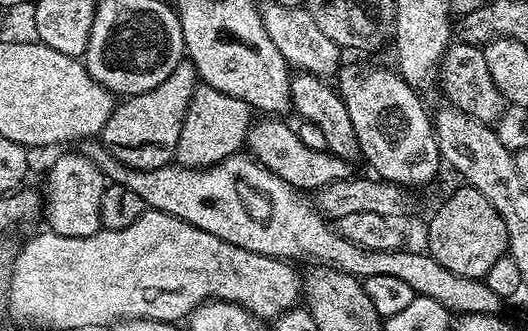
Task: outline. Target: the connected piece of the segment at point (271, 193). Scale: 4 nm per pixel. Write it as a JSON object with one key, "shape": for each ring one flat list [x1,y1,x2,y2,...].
{"shape":[[89,139,84,142,83,154,87,159,91,159,91,163,95,163,95,167,99,167,99,171,103,171,105,178,112,184,128,187,130,191,139,194,139,199,143,199,143,203,148,208,158,209,167,215,175,215,227,243,235,243,235,247,243,247,247,251,255,251,259,255,282,259,310,257,310,262,330,265,331,268,349,273,358,279,371,275,395,275,398,279,411,283,416,296,435,299,436,302,443,303,455,315,462,313,487,315,502,312,502,297,495,295,495,291,491,291,491,287,487,287,484,280,455,275,455,271,447,271,447,267,435,263,435,259,430,257,428,252,412,253,408,247,395,251,371,251,351,243,345,236,337,232,325,214,310,198,309,201,305,198,308,196,302,190,288,185,286,181,279,179,279,175,275,175,268,167,260,165,253,156,246,155,244,152,234,153,233,156,220,161,218,165,207,165,199,169,186,169,185,166,176,163,170,163,158,169,132,169,119,163,119,159,115,159,115,155,106,151,105,146,97,139]]}

